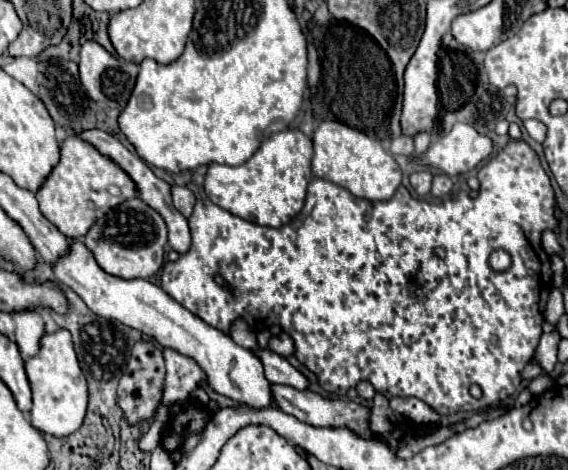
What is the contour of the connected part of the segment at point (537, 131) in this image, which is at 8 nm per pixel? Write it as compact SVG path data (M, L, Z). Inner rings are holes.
M524 120L524 128L530 134L530 138L534 138L536 142L544 142L546 126L540 120Z

